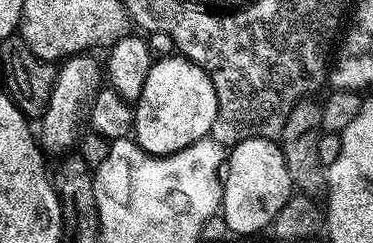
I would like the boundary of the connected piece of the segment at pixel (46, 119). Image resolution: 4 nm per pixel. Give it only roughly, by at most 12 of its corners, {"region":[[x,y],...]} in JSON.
{"region":[[88,53],[59,64],[38,120],[49,156],[77,146],[102,86]]}

